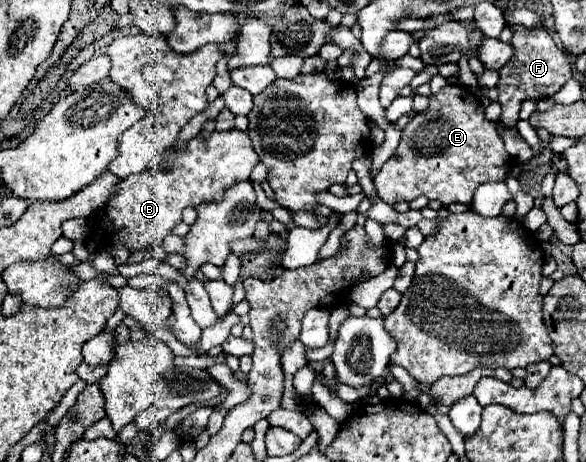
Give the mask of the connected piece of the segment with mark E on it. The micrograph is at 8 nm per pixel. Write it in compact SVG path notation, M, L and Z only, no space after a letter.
M451 85L451 87L443 87L439 91L439 95L431 95L429 107L425 111L417 113L407 123L395 155L383 165L383 169L375 177L375 189L377 189L377 195L389 205L393 205L397 199L413 201L419 195L425 195L427 199L437 199L445 207L451 203L469 205L475 189L481 183L501 181L501 179L505 179L505 173L509 169L511 169L511 157L505 151L503 139L499 137L495 123L485 119L483 107L471 91L467 91L459 85L455 85L455 87Z

